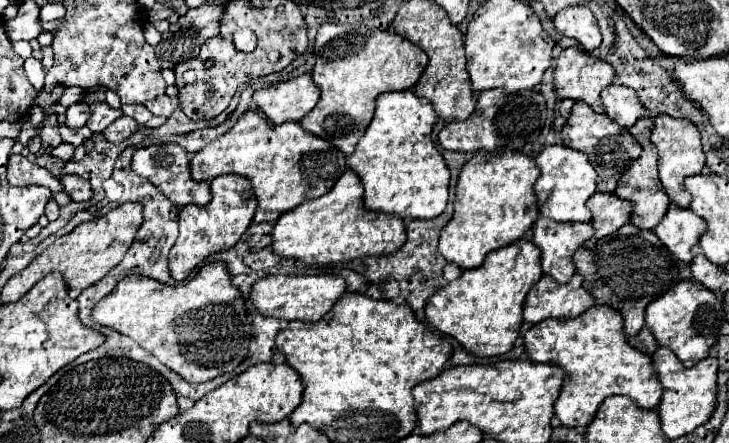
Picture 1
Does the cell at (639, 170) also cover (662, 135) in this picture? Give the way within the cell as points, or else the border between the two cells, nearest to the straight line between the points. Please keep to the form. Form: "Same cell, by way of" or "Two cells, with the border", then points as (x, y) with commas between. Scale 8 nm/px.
Two cells, with the border (653, 118), (655, 127), (651, 130), (651, 142), (655, 145), (655, 150), (657, 150), (659, 155), (657, 170), (662, 187)

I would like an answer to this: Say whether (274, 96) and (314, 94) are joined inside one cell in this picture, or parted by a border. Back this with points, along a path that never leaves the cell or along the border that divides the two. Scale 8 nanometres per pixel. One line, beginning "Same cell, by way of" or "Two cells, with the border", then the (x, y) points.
Same cell, by way of (294, 95)

